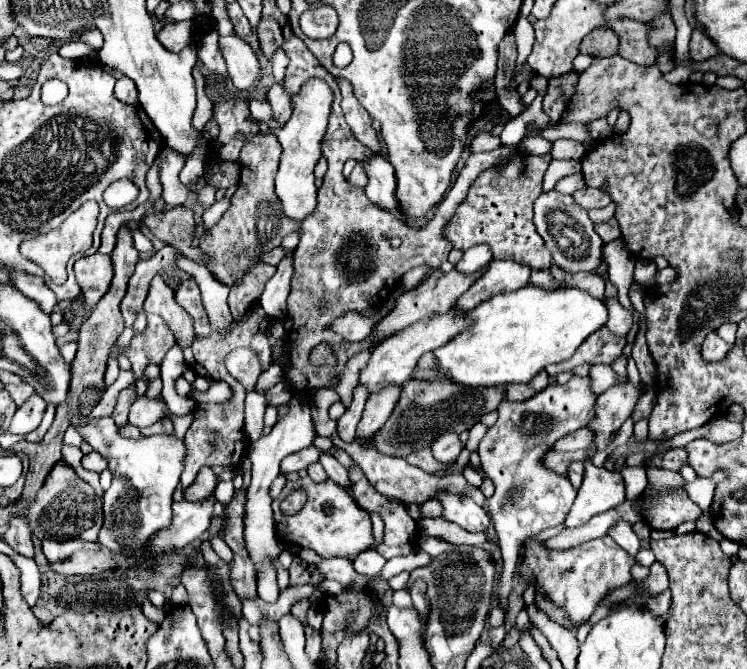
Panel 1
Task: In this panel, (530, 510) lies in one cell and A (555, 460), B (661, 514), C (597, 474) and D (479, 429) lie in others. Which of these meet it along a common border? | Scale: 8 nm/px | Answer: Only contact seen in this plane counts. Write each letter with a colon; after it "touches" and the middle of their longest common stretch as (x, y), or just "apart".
A: touches (548, 468)
B: apart
C: touches (571, 507)
D: touches (482, 438)

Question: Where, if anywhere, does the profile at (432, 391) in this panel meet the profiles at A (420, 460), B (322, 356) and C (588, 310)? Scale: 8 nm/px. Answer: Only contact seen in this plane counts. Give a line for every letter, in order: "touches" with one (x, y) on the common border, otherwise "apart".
A: touches (417, 450)
B: apart
C: touches (469, 386)

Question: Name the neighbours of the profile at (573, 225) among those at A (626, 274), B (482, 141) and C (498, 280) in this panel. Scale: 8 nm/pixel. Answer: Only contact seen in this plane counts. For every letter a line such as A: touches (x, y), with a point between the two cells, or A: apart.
A: touches (601, 252)
B: apart
C: apart

